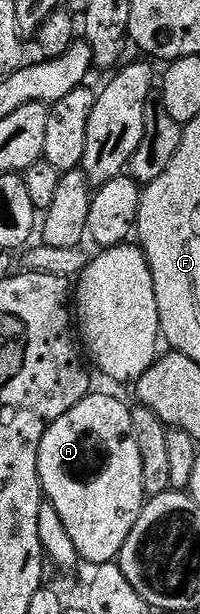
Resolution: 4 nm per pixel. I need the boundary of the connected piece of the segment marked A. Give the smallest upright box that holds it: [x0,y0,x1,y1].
[38,392,146,568]

